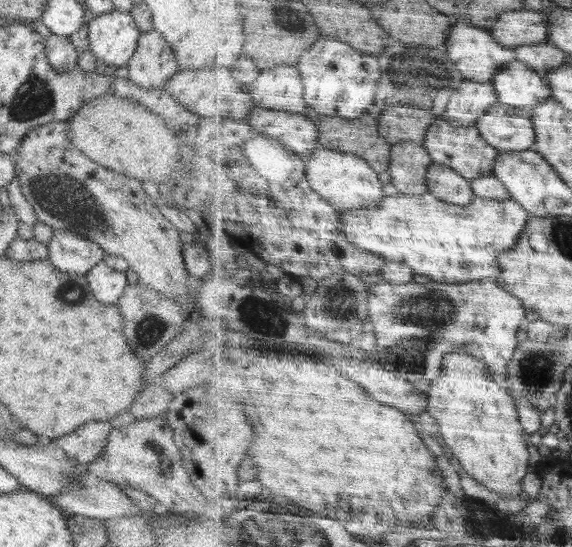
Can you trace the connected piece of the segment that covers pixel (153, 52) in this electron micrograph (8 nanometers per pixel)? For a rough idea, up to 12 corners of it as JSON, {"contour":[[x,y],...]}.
{"contour":[[155,30],[139,34],[127,68],[143,90],[163,89],[181,69]]}

